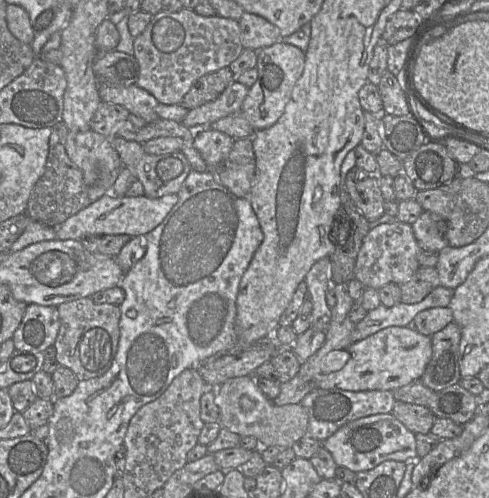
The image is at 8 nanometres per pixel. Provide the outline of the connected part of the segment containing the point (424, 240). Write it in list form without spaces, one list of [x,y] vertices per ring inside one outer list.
[[[423,211],[411,226],[422,250],[439,252],[448,246],[447,223],[440,215]]]

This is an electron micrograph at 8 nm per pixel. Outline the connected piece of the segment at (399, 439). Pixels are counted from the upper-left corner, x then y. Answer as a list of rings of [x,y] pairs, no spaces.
[[[391,413],[374,414],[350,421],[324,440],[322,446],[331,453],[338,466],[348,468],[355,473],[371,470],[387,460],[406,462],[412,459],[418,461],[420,458],[417,455],[415,434]]]

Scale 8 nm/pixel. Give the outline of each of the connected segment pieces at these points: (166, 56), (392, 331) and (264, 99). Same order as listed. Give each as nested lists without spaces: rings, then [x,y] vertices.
[[[185,8],[178,12],[160,11],[152,16],[146,29],[134,39],[133,49],[139,65],[136,85],[150,93],[158,103],[166,105],[179,105],[196,80],[205,74],[229,68],[243,51],[238,21],[219,15],[204,17]]]
[[[390,326],[367,338],[351,343],[345,349],[332,350],[321,359],[322,374],[315,375],[318,389],[348,391],[395,390],[418,381],[432,356],[430,336],[407,326]]]
[[[277,42],[257,51],[257,81],[249,88],[243,101],[242,113],[255,131],[267,129],[282,116],[293,87],[301,77],[305,65],[305,53],[296,46]]]

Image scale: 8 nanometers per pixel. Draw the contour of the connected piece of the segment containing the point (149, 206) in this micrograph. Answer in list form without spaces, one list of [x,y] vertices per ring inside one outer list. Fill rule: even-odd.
[[[105,194],[57,226],[56,239],[82,240],[87,236],[110,234],[143,236],[163,222],[177,201],[178,194],[167,194],[159,198],[149,198],[145,195],[117,197],[113,194]]]

